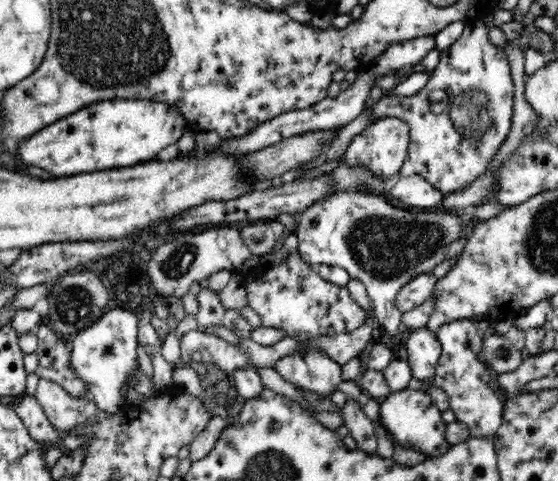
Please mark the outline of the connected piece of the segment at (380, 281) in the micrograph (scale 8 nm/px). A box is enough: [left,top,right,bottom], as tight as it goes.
[295,187,463,338]

